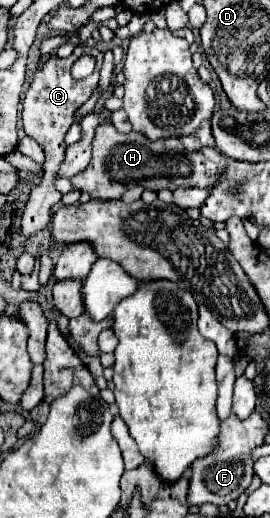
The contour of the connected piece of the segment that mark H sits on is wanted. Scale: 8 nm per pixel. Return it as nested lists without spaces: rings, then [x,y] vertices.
[[[105,123],[105,125],[99,125],[95,131],[91,163],[87,165],[87,169],[71,177],[71,185],[81,193],[89,193],[91,199],[119,199],[129,187],[135,187],[135,185],[141,185],[155,193],[159,189],[175,191],[177,187],[211,187],[219,183],[225,169],[227,169],[227,159],[215,147],[203,147],[201,151],[187,151],[179,141],[179,137],[163,137],[163,139],[151,141],[143,133],[135,133],[135,131],[119,133],[111,123]]]

